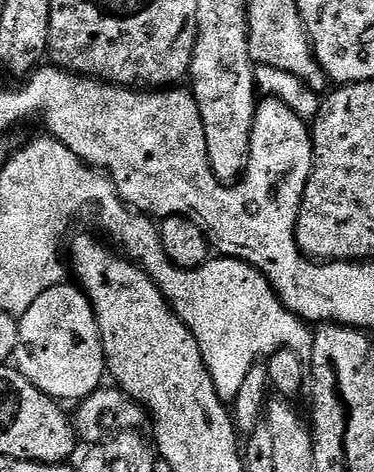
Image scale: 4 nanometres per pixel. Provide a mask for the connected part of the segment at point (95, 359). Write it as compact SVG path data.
M63 283L44 291L26 313L21 314L18 323L18 352L16 368L38 390L59 402L81 402L83 397L94 393L103 384L102 376L107 376L106 356L102 346L102 333L98 329L98 320L86 294L77 284Z

